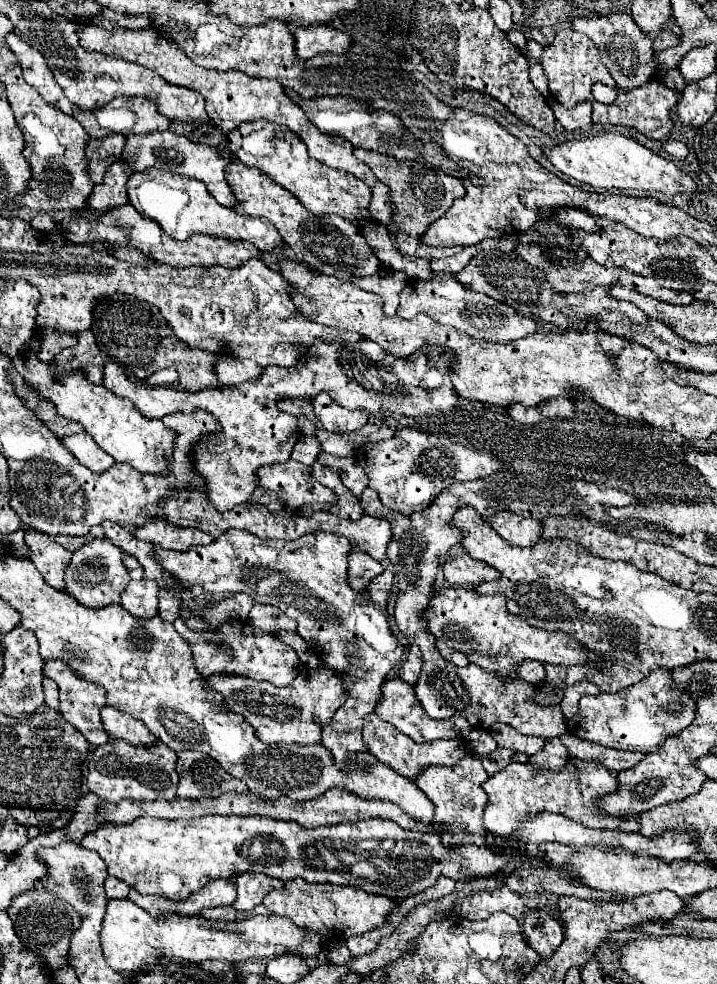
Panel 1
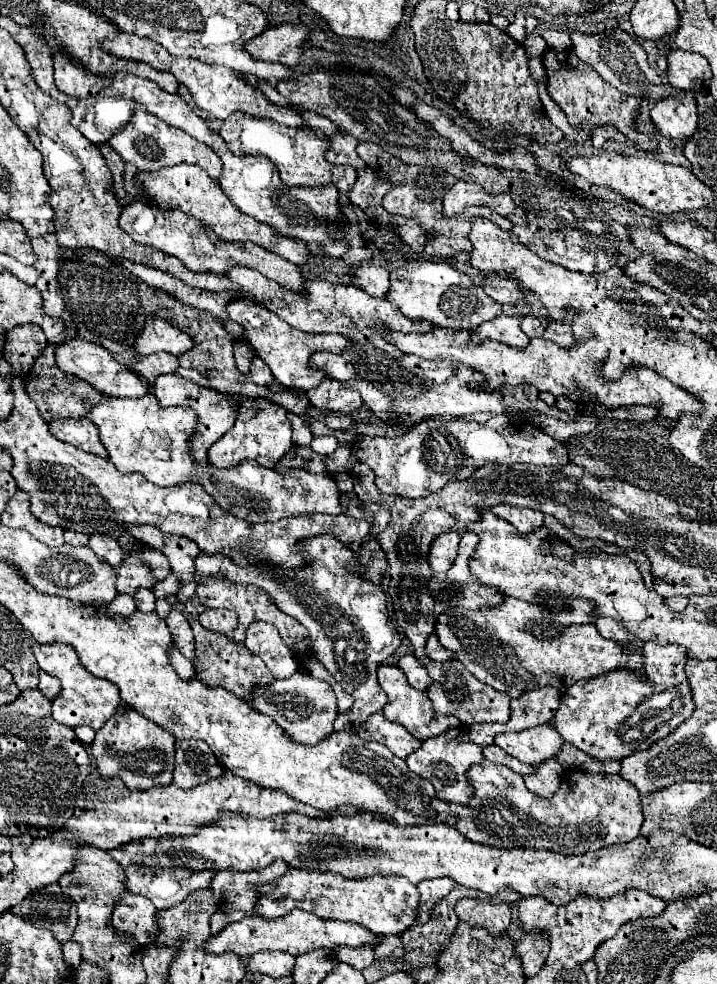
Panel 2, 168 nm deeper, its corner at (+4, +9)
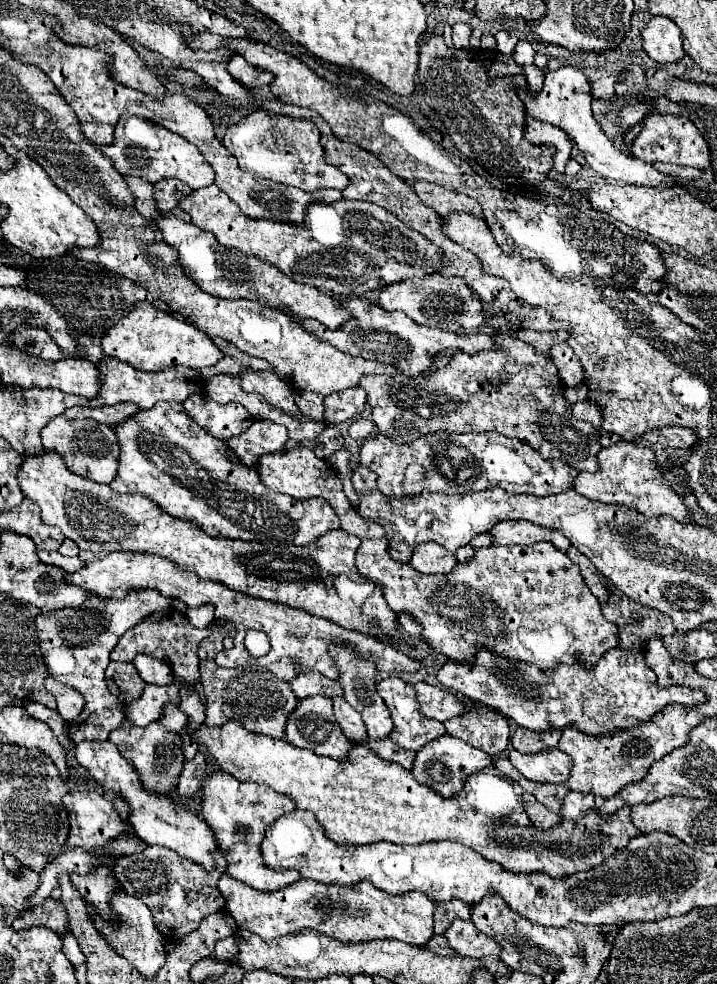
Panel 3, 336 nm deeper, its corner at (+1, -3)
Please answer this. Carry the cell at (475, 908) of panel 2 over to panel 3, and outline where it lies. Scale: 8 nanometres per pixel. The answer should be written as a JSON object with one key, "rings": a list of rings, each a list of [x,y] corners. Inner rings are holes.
{"rings":[[[454,920],[454,924],[450,924],[444,936],[448,946],[462,956],[470,956],[470,958],[482,958],[482,956],[498,958],[500,956],[500,946],[490,936],[478,932],[472,922]]]}

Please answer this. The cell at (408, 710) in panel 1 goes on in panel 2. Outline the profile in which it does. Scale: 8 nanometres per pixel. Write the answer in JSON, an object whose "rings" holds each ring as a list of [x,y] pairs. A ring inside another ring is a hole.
{"rings":[[[383,664],[379,668],[379,684],[381,684],[381,688],[387,694],[387,704],[383,706],[383,714],[389,720],[393,720],[393,722],[403,724],[415,738],[427,740],[427,738],[439,736],[439,734],[443,734],[443,732],[447,732],[451,728],[459,728],[461,726],[459,718],[455,718],[455,716],[439,716],[439,714],[435,714],[433,708],[431,708],[431,702],[429,702],[427,694],[421,692],[421,690],[411,688],[411,684],[407,682],[405,674],[397,666]]]}

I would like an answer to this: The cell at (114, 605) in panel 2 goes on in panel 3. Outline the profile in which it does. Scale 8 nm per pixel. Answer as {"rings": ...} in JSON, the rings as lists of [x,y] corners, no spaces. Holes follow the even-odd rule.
{"rings":[[[142,588],[130,590],[124,600],[90,596],[82,606],[70,606],[34,618],[48,674],[58,682],[76,688],[86,698],[82,714],[70,722],[70,738],[76,744],[82,740],[108,740],[108,734],[124,720],[124,706],[114,694],[110,694],[104,680],[110,652],[126,630],[130,630],[150,614],[168,608],[170,604],[172,600],[164,598],[158,590]]]}

